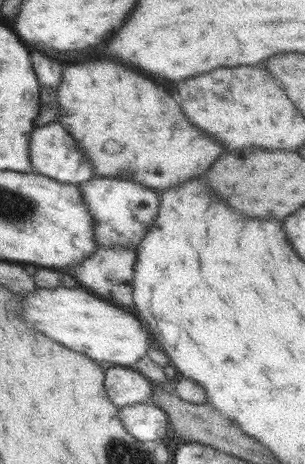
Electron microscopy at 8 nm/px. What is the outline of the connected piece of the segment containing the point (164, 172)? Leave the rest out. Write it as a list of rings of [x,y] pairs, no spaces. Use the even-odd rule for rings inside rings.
[[[119,60],[72,64],[64,68],[62,78],[57,86],[62,111],[56,121],[90,159],[94,177],[131,178],[162,193],[204,174],[224,152],[187,119],[162,86]]]

